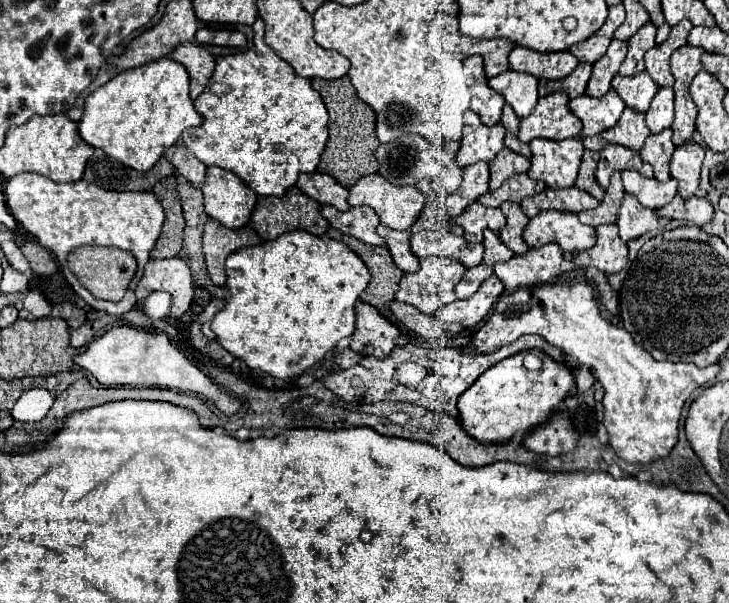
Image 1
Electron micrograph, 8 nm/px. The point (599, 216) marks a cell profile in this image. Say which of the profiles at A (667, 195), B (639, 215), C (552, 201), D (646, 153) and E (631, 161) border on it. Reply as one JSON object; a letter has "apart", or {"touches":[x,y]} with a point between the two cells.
{"A":{"touches":[622,182]},"B":{"touches":[619,208]},"C":{"touches":[588,209]},"D":"apart","E":{"touches":[610,177]}}

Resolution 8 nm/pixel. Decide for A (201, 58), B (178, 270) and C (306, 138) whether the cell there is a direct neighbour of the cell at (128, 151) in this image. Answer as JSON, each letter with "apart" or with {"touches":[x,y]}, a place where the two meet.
{"A":{"touches":[187,74]},"B":"apart","C":{"touches":[196,126]}}

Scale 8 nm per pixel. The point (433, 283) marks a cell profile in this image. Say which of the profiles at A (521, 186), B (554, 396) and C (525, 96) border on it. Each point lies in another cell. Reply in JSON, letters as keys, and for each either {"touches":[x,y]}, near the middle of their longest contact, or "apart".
{"A":"apart","B":"apart","C":"apart"}

